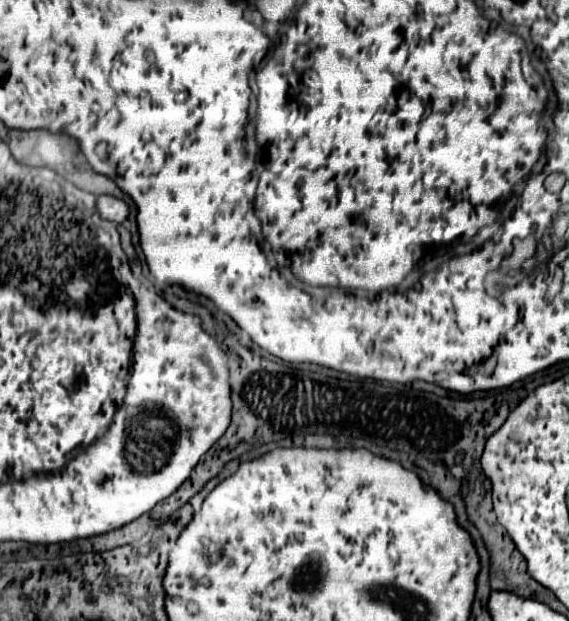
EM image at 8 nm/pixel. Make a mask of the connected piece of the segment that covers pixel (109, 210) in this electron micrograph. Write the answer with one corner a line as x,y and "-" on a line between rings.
97,196
95,208
101,218
111,222
123,222
129,214
129,206
123,200
117,200
113,196

